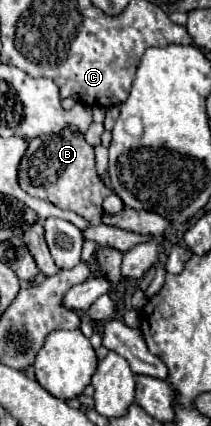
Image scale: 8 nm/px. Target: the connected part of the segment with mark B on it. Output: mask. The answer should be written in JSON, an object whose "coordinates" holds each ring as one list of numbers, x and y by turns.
{"coordinates":[[62,129,56,135,44,135,28,141,28,151,18,169,20,187,32,197,54,203,64,211,74,211,90,225,102,225,102,203,112,189,100,179,94,163,94,149,86,143,82,133]]}

